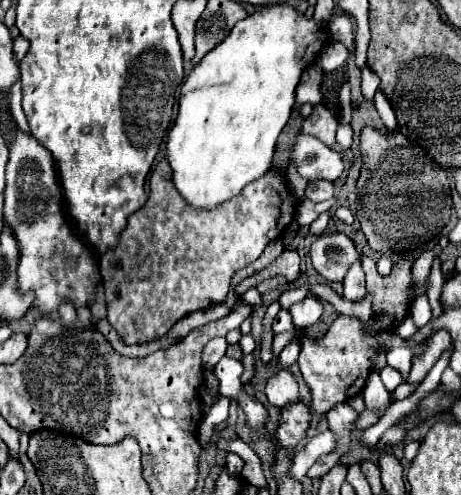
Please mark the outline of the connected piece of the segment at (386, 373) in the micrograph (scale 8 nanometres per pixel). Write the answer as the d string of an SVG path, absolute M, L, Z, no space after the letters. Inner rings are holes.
M384 367L384 371L382 371L382 381L384 381L384 385L392 391L392 389L396 389L398 383L400 383L400 373L398 373L396 369Z

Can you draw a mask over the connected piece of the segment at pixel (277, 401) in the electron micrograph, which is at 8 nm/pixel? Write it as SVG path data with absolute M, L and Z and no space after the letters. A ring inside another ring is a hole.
M282 369L282 373L276 373L266 383L266 395L272 405L278 409L294 403L298 397L298 381L290 369Z

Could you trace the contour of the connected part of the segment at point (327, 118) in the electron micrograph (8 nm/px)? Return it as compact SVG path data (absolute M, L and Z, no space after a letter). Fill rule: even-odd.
M316 105L312 115L304 119L302 133L308 133L326 143L328 147L332 147L336 143L336 127L338 119L330 113L330 109L326 109L324 105Z

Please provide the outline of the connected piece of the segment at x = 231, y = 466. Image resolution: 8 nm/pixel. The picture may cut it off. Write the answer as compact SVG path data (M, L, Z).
M228 453L228 455L226 455L226 469L228 469L228 473L230 473L232 477L240 477L242 465L244 465L244 461L242 461L236 453Z

